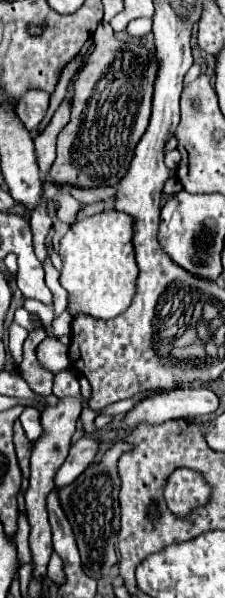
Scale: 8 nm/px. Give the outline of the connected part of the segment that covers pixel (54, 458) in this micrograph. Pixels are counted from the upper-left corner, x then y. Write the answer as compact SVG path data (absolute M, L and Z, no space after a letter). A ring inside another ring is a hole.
M64 397L54 407L46 407L42 413L42 427L44 437L34 443L32 459L30 459L30 487L26 491L26 509L28 509L28 523L30 523L30 551L34 561L34 579L46 577L46 565L52 555L52 537L50 537L50 523L48 523L48 511L46 511L46 497L54 489L54 475L62 467L62 463L68 457L70 439L76 431L76 421L82 411L82 399L78 397Z

